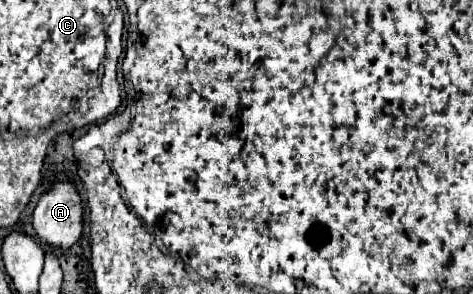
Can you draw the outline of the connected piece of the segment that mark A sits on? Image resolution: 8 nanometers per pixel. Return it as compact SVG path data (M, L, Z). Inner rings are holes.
M54 182L34 210L34 230L40 240L70 248L82 236L82 200L72 182Z

